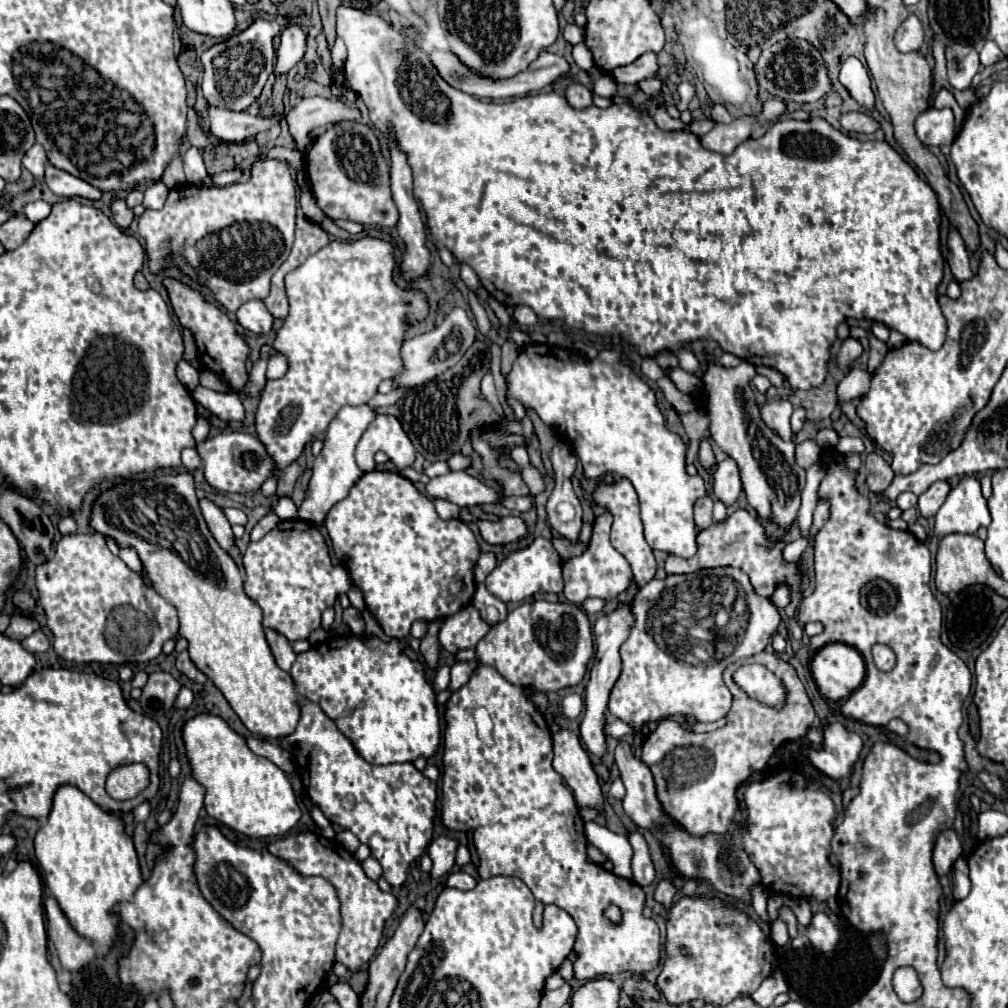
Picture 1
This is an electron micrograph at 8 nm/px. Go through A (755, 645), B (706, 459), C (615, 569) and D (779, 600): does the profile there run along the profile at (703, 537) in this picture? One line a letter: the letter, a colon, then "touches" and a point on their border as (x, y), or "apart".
A: touches (752, 584)
B: apart
C: apart
D: touches (788, 589)

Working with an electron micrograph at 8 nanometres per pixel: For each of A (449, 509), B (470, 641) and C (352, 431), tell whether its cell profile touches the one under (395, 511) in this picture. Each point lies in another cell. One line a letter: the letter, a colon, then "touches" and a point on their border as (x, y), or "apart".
A: touches (440, 516)
B: touches (456, 613)
C: touches (344, 498)

